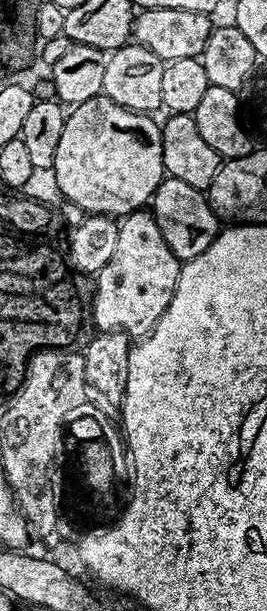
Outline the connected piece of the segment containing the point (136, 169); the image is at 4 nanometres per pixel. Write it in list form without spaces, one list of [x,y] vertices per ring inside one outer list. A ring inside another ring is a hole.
[[[102,93],[96,98],[86,101],[85,103],[77,103],[67,112],[68,120],[62,129],[62,137],[58,140],[58,153],[54,153],[54,161],[52,162],[51,174],[56,174],[56,187],[61,191],[63,198],[74,205],[82,208],[88,215],[111,215],[113,217],[123,217],[132,211],[141,210],[151,200],[152,194],[158,189],[158,185],[164,178],[166,172],[164,170],[164,162],[162,161],[162,137],[160,136],[161,124],[155,123],[151,114],[142,111],[131,111],[122,105],[118,105],[114,101],[110,101]]]

